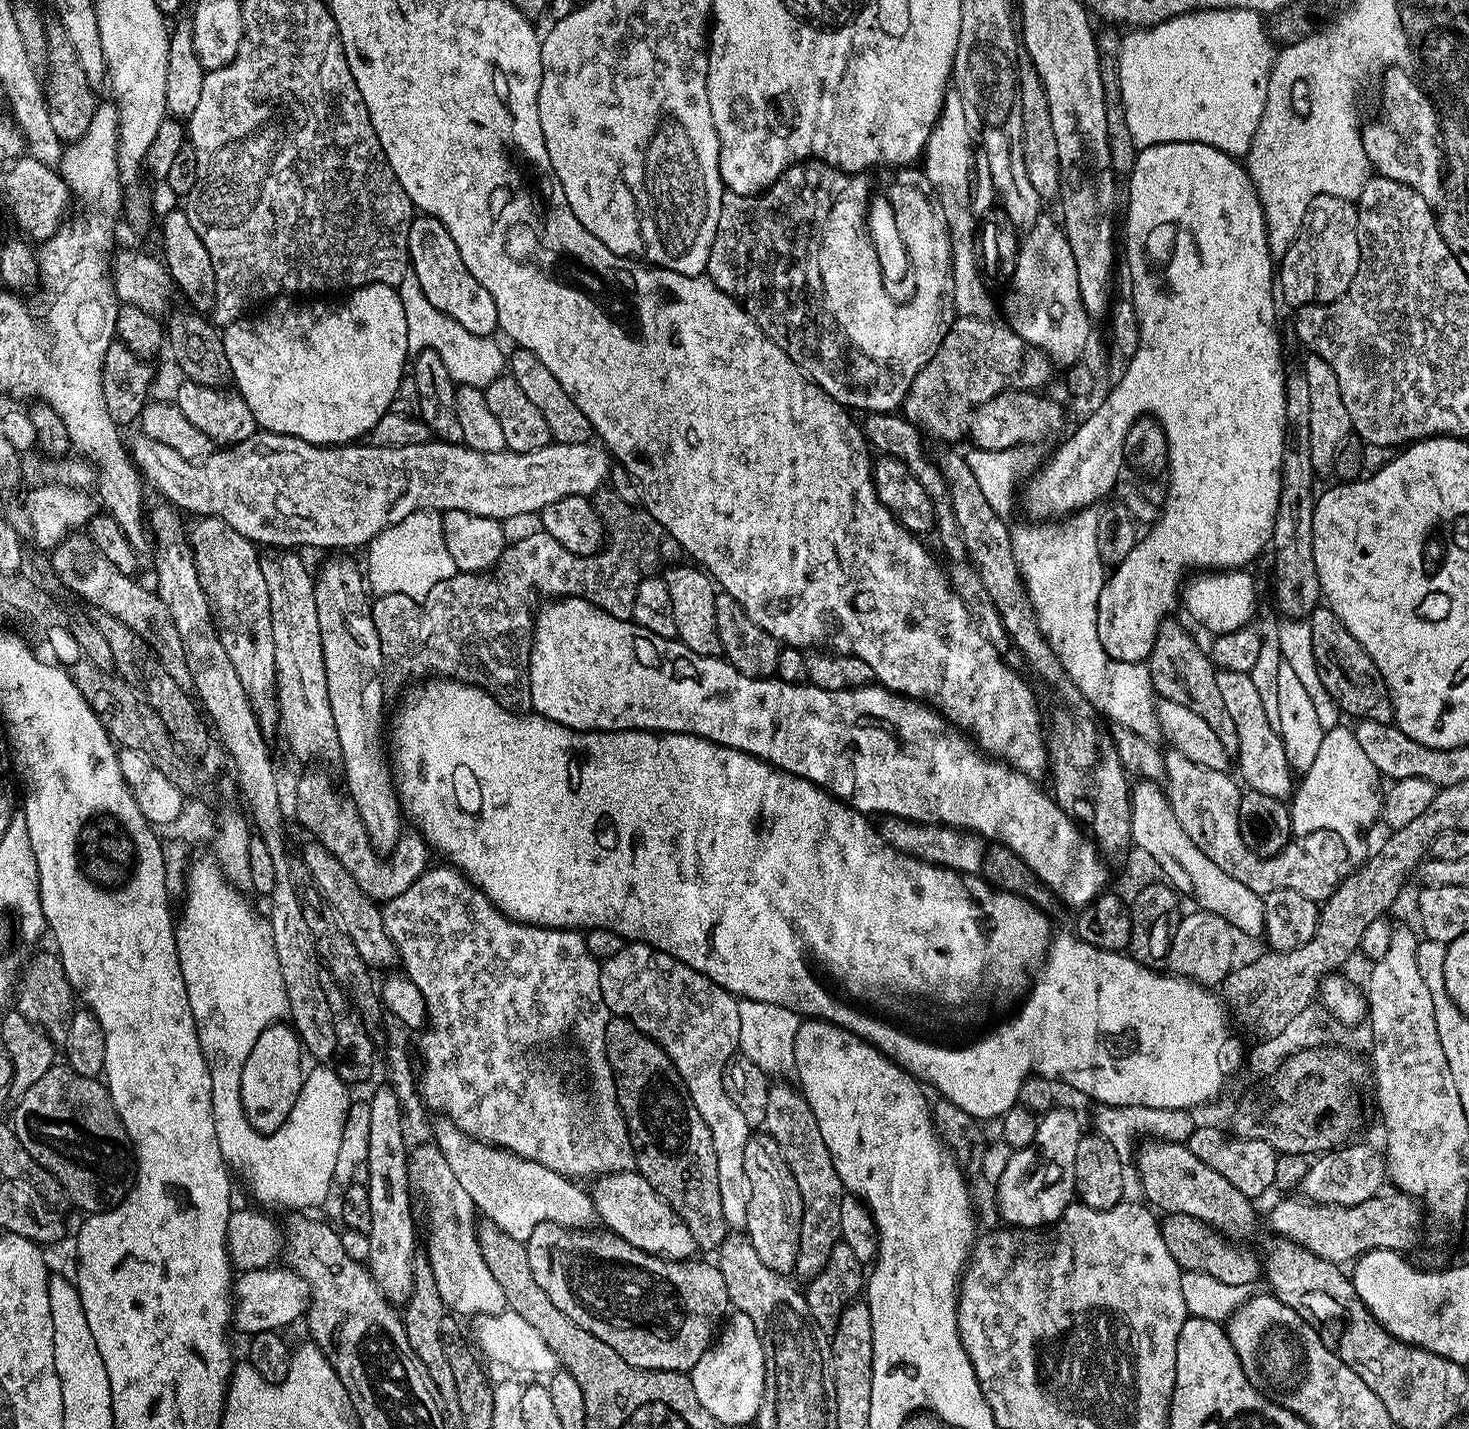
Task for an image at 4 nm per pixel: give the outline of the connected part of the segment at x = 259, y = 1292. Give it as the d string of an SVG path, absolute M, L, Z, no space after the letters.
M269 1266L249 1272L241 1271L234 1280L232 1319L235 1331L237 1328L240 1332L255 1334L284 1330L287 1324L294 1323L299 1316L301 1319L307 1313L309 1299L307 1282L287 1266Z

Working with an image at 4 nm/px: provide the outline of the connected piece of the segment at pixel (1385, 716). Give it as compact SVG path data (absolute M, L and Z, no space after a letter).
M1317 606L1306 620L1310 626L1314 644L1314 659L1317 663L1318 677L1329 691L1330 697L1340 707L1341 713L1352 715L1356 720L1373 720L1383 724L1393 723L1392 703L1386 682L1378 674L1378 666L1366 654L1366 650L1342 626L1342 618L1327 606Z

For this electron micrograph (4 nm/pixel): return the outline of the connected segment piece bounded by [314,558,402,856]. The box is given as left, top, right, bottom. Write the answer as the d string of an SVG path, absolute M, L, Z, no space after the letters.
M338 558L328 561L320 572L317 571L314 586L330 712L338 733L339 763L346 782L344 790L362 818L372 847L380 855L388 856L400 841L402 809L389 765L386 758L384 764L382 756L383 695L373 688L380 654L367 583L363 571L359 571L352 561Z

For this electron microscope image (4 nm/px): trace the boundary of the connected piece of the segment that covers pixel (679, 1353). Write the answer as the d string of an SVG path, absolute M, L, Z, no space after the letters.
M542 1222L538 1226L534 1226L534 1234L530 1234L530 1238L526 1241L528 1257L530 1258L530 1271L534 1274L534 1282L538 1286L542 1286L542 1290L546 1290L546 1298L550 1298L550 1302L554 1302L554 1306L558 1306L558 1310L562 1310L562 1314L566 1314L566 1318L570 1318L575 1324L582 1326L582 1330L594 1334L594 1338L606 1342L606 1346L610 1346L610 1350L614 1350L630 1366L649 1368L659 1372L691 1373L698 1358L702 1358L702 1354L717 1335L730 1308L728 1291L719 1267L715 1263L703 1264L700 1258L666 1260L662 1256L652 1256L648 1252L630 1246L630 1242L626 1242L621 1236L614 1235L613 1232L607 1230L592 1231L563 1228L554 1222Z

